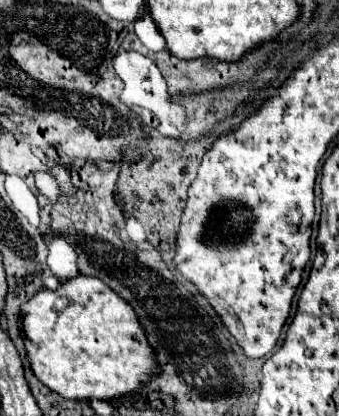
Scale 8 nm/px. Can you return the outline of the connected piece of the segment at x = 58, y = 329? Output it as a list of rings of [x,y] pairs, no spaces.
[[[77,276],[77,278],[71,278],[71,280],[65,280],[61,282],[61,286],[57,290],[39,290],[33,298],[29,298],[29,302],[25,302],[25,306],[21,306],[21,320],[23,320],[23,336],[29,340],[25,342],[25,350],[27,350],[27,360],[29,360],[29,366],[33,370],[33,374],[39,378],[41,384],[45,384],[47,388],[51,388],[53,392],[61,394],[63,398],[69,398],[69,400],[89,400],[89,398],[99,398],[99,400],[111,400],[115,396],[123,396],[123,394],[129,394],[129,392],[135,392],[139,386],[143,386],[145,382],[153,380],[155,374],[159,372],[159,362],[155,358],[155,352],[153,348],[149,346],[137,318],[135,318],[135,312],[133,308],[121,300],[109,286],[105,286],[99,278],[93,278],[93,276]]]

